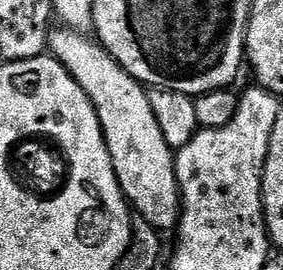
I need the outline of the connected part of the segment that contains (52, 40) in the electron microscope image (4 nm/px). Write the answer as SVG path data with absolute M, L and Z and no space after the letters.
M67 29L59 30L53 30L48 36L50 54L72 74L74 81L78 81L78 85L94 105L116 176L120 182L120 189L128 200L131 210L157 231L167 233L170 230L171 232L180 221L180 186L176 180L176 160L173 148L168 147L166 137L162 137L162 129L158 129L158 121L154 121L154 109L150 109L148 91L134 76L126 73L126 69L118 66L115 59L100 46L99 42L93 41L84 33Z

